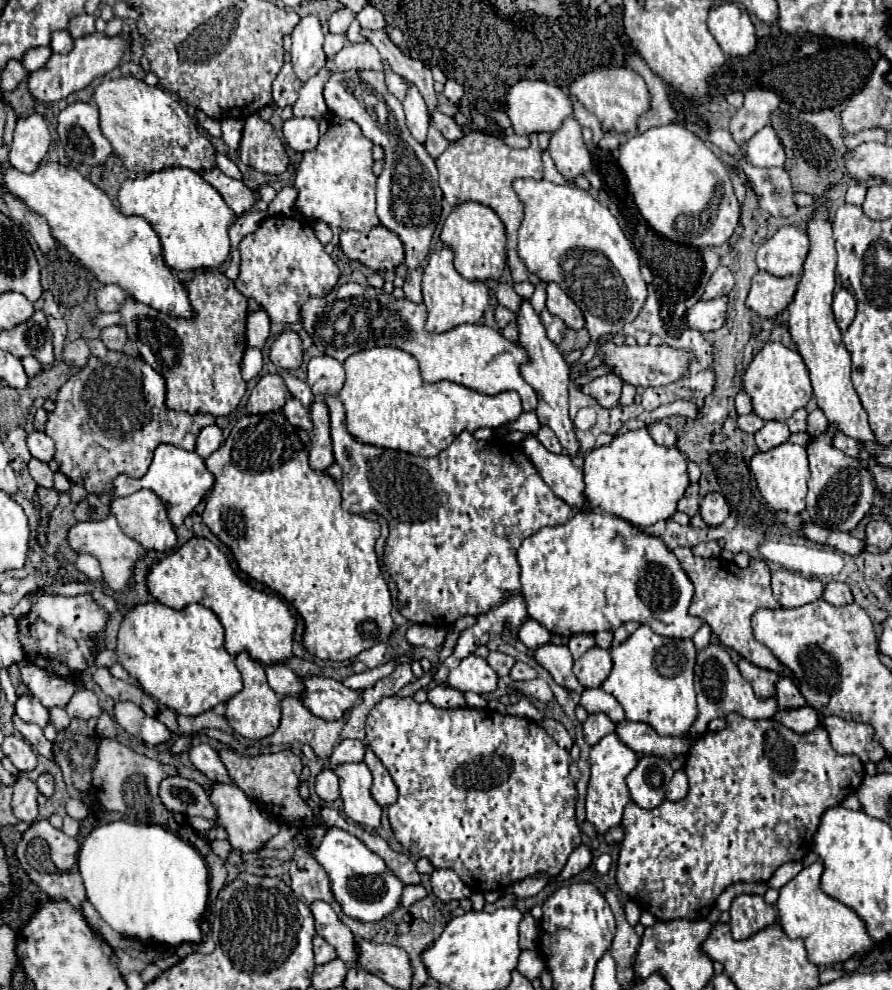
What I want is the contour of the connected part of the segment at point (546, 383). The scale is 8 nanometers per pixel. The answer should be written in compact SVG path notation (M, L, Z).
M528 300L522 302L522 308L518 312L518 330L520 330L520 346L526 348L530 362L522 366L522 378L536 390L538 394L538 420L540 424L548 426L554 430L554 434L558 436L562 448L566 450L568 456L578 456L578 440L574 436L574 426L568 418L568 384L570 384L570 366L564 362L564 356L558 352L558 348L546 338L544 326L540 322L540 316L534 312L534 308L530 306Z

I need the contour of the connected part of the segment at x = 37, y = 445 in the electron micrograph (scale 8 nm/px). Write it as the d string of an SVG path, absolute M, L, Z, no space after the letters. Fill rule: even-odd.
M32 432L28 436L30 454L42 462L50 462L54 456L54 442L44 432Z

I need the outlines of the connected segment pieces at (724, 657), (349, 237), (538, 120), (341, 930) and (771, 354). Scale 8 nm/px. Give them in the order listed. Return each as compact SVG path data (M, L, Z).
M708 644L704 650L698 652L696 658L696 666L694 666L694 684L696 684L696 700L698 700L698 720L694 722L690 736L698 738L706 732L706 724L714 718L722 718L730 712L738 712L744 718L752 718L752 720L760 720L760 718L774 718L774 714L778 712L778 704L776 698L768 698L768 700L760 700L754 696L752 686L742 678L740 670L736 668L736 664L732 662L728 650L724 646L718 644Z
M376 226L370 232L342 230L340 250L374 272L398 268L404 260L402 240L384 226Z
M520 80L508 90L506 114L508 114L516 134L556 132L556 128L560 128L560 124L568 116L574 116L574 104L560 86L554 86L554 84L548 84L542 80Z
M316 900L310 904L310 910L314 914L316 934L322 936L326 942L330 942L336 948L340 960L356 964L356 960L358 960L356 936L350 932L350 928L346 928L340 922L340 918L332 910L332 906L322 902L322 900Z
M766 342L762 350L752 358L742 376L744 392L752 400L752 412L762 420L788 420L798 408L806 406L812 398L812 386L808 368L796 350L786 348L780 342Z

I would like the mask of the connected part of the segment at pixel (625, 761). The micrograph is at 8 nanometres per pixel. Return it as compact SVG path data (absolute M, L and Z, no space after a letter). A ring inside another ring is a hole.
M608 734L596 746L592 746L590 782L586 794L586 818L596 828L598 834L606 834L610 828L620 824L624 806L630 802L630 792L624 778L628 776L628 772L632 772L636 762L638 762L636 752L630 750L626 744L622 744L616 734Z

